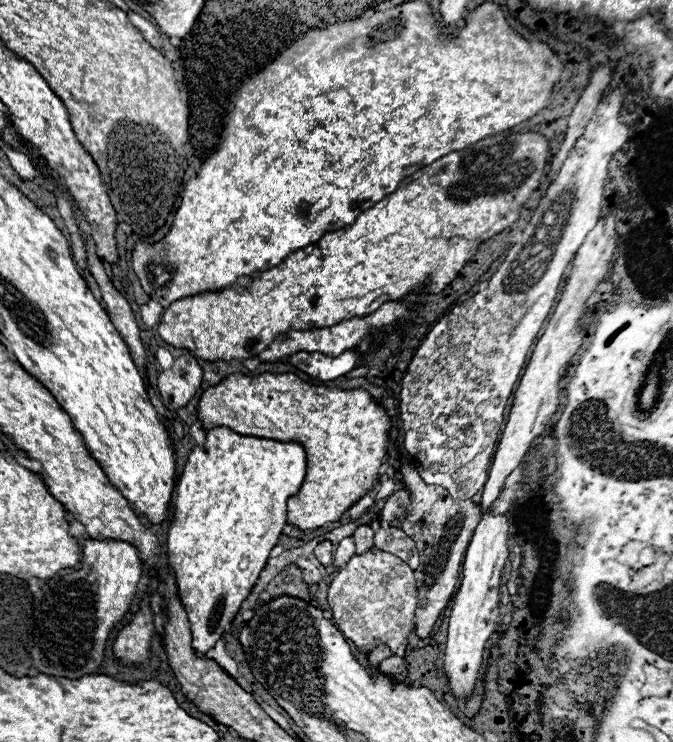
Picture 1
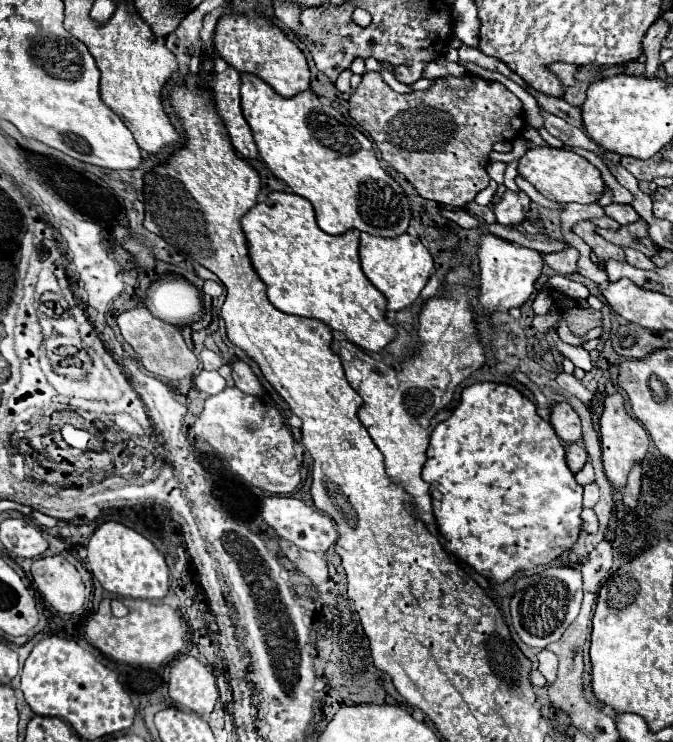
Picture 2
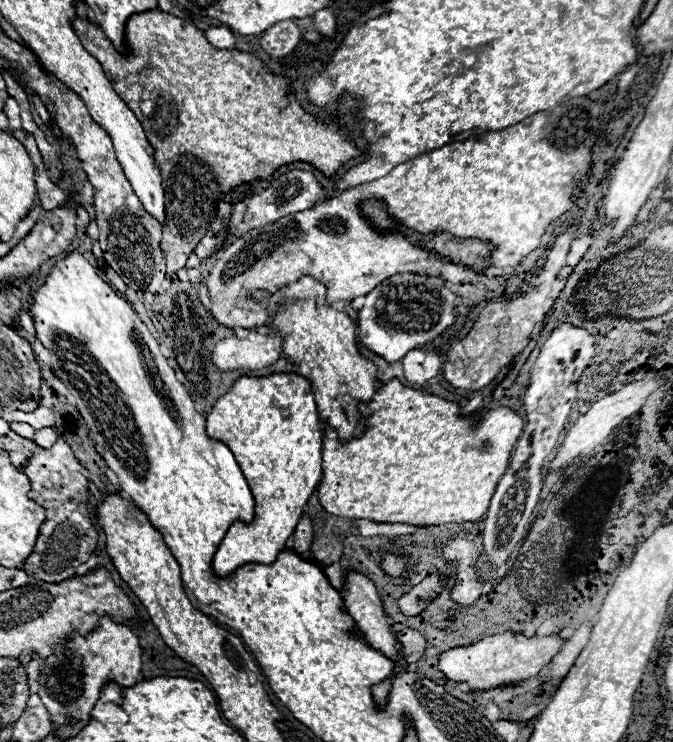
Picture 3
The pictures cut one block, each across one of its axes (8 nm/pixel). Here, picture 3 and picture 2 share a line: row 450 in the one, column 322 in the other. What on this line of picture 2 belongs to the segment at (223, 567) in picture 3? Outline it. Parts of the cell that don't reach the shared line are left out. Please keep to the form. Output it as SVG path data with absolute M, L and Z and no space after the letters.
M270 192L266 202L256 204L242 216L248 256L258 278L266 284L272 306L280 312L316 318L332 330L342 332L352 344L380 352L392 338L394 328L386 324L386 298L364 276L358 260L358 230L342 236L322 232L314 218L312 204L288 192Z

